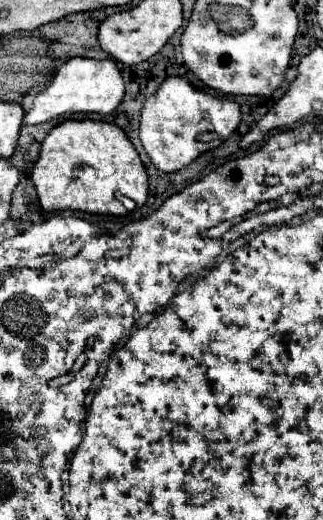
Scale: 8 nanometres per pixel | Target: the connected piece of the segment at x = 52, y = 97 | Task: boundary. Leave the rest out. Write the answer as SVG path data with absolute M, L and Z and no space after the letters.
M70 58L60 66L52 84L36 96L34 106L24 116L24 124L42 124L62 114L112 114L124 98L124 80L118 70L118 64L108 60L94 58Z

